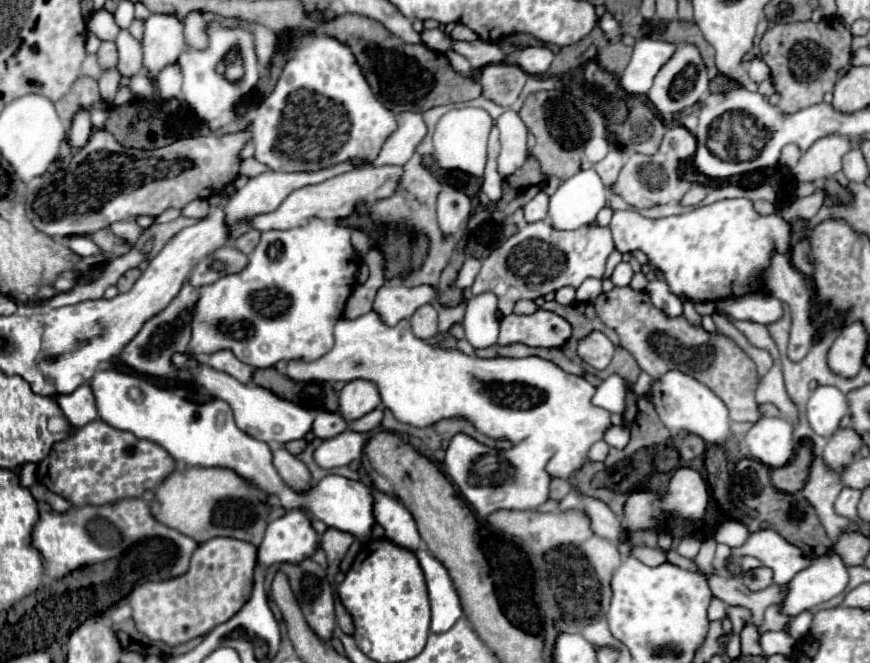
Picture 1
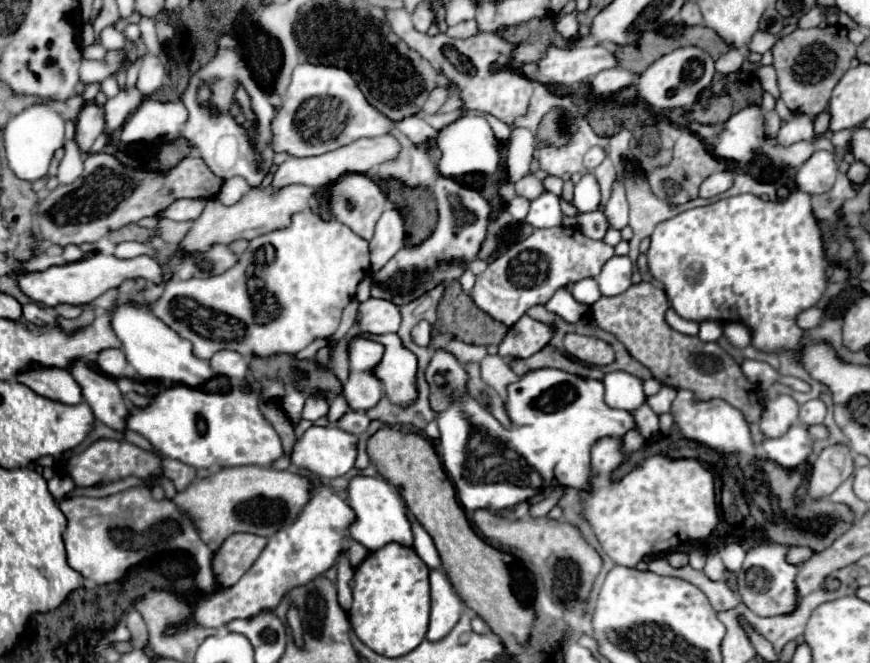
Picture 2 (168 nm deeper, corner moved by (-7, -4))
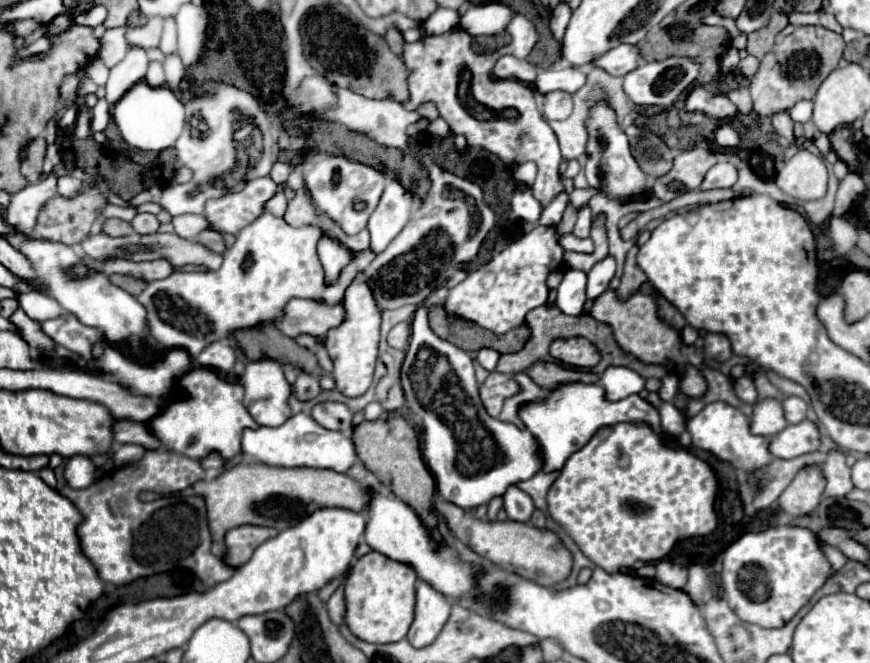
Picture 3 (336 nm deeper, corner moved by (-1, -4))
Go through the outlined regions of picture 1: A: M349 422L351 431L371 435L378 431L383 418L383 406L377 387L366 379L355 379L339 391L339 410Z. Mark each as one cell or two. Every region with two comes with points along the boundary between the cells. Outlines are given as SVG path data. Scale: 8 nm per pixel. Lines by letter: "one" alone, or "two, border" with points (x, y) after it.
A: two, border (381, 406), (365, 413), (349, 422)

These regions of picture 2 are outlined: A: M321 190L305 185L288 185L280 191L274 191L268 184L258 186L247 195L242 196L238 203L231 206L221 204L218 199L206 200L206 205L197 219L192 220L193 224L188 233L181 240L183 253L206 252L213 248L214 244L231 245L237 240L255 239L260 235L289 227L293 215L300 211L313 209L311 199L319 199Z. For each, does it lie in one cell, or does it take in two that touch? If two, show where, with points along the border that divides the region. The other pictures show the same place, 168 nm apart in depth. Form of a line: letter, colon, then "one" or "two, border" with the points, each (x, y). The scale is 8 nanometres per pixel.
A: one

